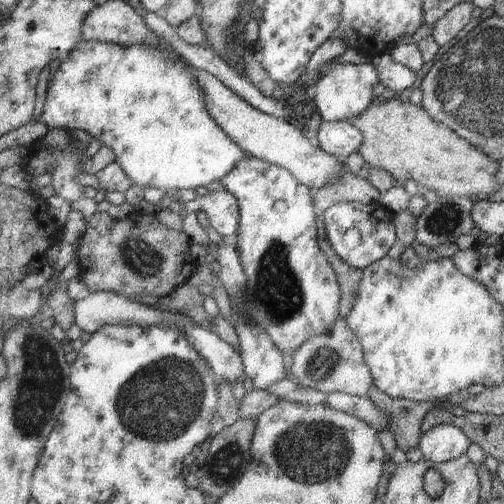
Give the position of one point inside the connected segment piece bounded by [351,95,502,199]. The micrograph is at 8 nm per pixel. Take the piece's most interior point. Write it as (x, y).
(400, 138)

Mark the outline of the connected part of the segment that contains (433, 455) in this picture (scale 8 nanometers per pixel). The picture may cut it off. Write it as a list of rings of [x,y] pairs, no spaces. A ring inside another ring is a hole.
[[[439,425],[421,434],[419,450],[424,459],[446,463],[467,455],[470,440],[453,425]]]

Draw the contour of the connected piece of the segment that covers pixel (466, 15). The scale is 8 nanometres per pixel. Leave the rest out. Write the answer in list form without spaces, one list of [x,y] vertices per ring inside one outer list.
[[[470,1],[456,4],[434,24],[431,38],[438,47],[448,44],[461,30],[469,24],[475,6]]]

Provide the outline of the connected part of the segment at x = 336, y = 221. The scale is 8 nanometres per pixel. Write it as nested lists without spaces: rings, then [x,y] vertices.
[[[378,201],[368,205],[346,202],[337,203],[324,211],[322,222],[325,225],[328,243],[336,255],[349,266],[362,271],[370,264],[387,256],[396,242],[395,216],[396,214],[384,208]]]

